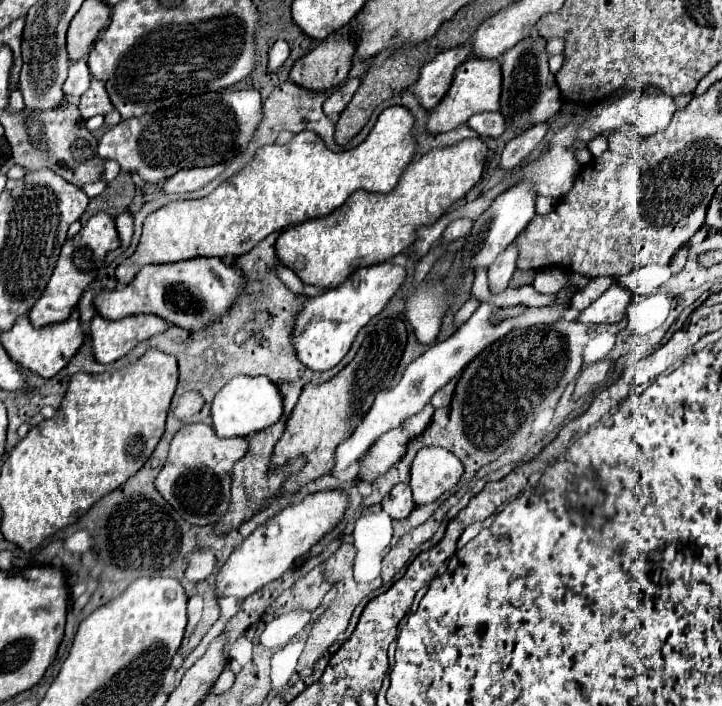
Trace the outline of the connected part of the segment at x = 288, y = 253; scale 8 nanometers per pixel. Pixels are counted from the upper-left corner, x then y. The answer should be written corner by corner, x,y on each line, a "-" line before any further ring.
465,138
453,146
433,148
403,170
401,180
389,194
357,190
333,214
287,228
275,244
279,262
291,268
305,284
335,288
351,272
391,260
409,248
417,226
433,224
479,182
485,148
479,138

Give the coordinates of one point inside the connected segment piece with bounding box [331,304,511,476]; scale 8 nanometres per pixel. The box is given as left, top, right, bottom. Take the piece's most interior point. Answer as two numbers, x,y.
433,370

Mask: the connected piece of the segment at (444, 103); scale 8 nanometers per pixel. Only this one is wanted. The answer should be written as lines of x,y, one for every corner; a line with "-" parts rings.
467,58
453,76
451,88
443,96
443,100
429,112
427,120
427,132
429,134
441,134
457,128
459,124
465,124
473,114
479,112
493,112
499,110
499,96
501,96
501,66
497,60
473,60

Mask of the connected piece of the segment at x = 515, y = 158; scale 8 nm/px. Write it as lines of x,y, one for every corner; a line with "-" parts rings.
549,120
547,122
541,122
541,124
535,124
533,128
525,130
523,134
515,136
513,140
509,140
503,152
501,152
501,162
499,162
499,168
501,170
513,170
517,164
521,164
529,154
531,150
543,140
543,136
547,134
549,130

